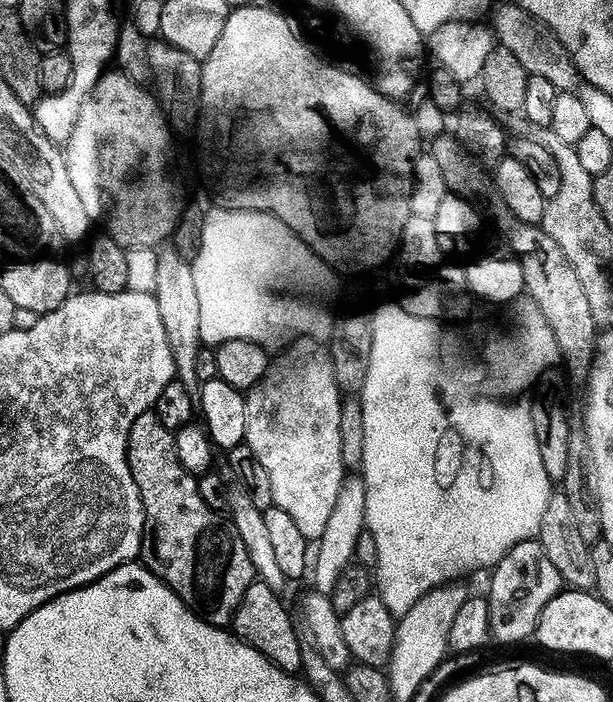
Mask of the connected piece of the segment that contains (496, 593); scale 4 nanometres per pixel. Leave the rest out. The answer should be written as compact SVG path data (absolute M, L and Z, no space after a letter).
M539 539L518 542L504 557L497 560L491 569L492 585L486 591L488 617L492 627L491 635L504 644L516 644L533 635L536 623L550 598L562 590L558 570L554 570L550 558L540 548Z

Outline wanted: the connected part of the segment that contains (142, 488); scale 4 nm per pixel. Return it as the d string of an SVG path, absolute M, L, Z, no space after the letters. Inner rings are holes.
M154 410L138 414L138 418L134 418L134 426L130 426L128 465L144 507L146 535L142 545L142 560L148 571L178 593L185 604L195 609L199 619L217 626L231 625L246 590L257 579L256 568L252 565L246 546L242 546L238 530L221 513L202 502L202 494L198 494L196 485L197 477L191 476L182 462L178 462L178 450L174 450L174 433L158 422L158 414Z

